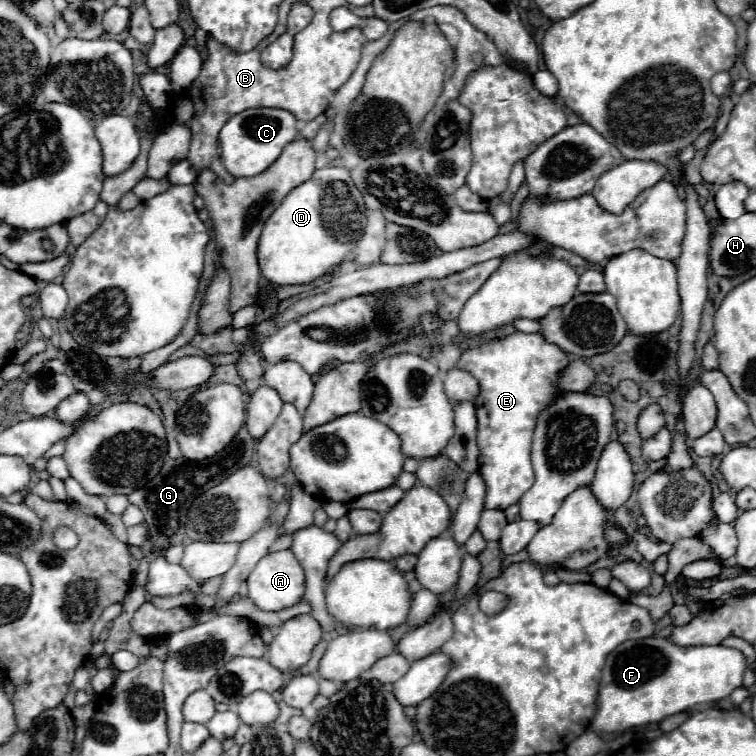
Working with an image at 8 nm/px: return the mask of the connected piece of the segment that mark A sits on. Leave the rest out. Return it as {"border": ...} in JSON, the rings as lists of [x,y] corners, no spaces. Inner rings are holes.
{"border":[[[291,549],[275,551],[275,553],[267,553],[267,557],[263,557],[255,565],[255,569],[247,577],[247,585],[249,585],[249,599],[259,609],[281,611],[285,607],[291,607],[301,601],[301,597],[305,593],[305,573],[303,573],[303,567],[299,565],[299,561],[295,559],[295,555],[291,553]]]}

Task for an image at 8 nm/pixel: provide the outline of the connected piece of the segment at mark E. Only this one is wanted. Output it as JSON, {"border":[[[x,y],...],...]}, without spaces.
{"border":[[[519,331],[469,347],[461,353],[457,369],[471,373],[481,385],[473,403],[477,411],[479,473],[483,473],[487,481],[487,509],[507,509],[533,485],[529,457],[533,429],[539,413],[563,395],[559,389],[559,375],[569,361],[571,357],[567,357],[567,353],[543,341],[539,333],[527,335]]]}

